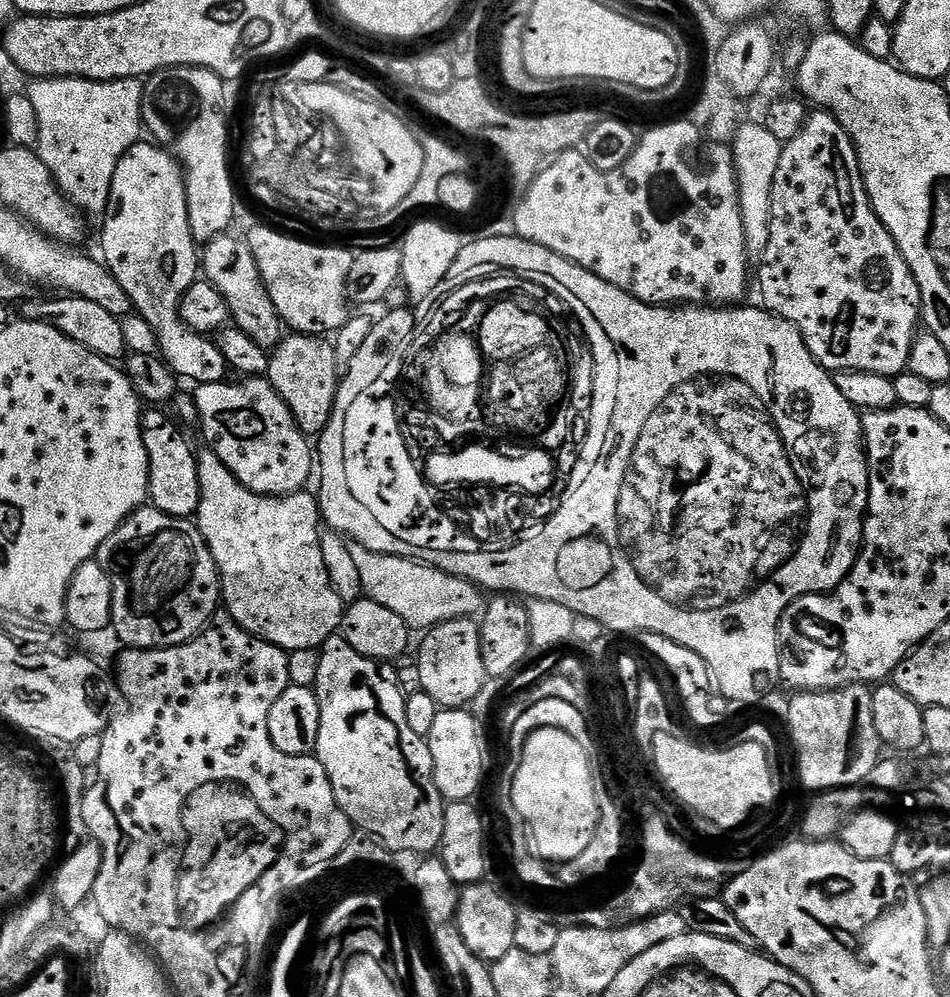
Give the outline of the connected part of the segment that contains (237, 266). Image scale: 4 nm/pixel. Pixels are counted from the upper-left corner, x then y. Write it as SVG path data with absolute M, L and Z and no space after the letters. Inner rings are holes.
M225 234L207 241L202 248L202 272L222 294L228 304L231 323L240 328L246 338L253 340L259 348L274 350L286 335L285 325L270 302L262 274L254 262L247 239L240 240L233 234Z

